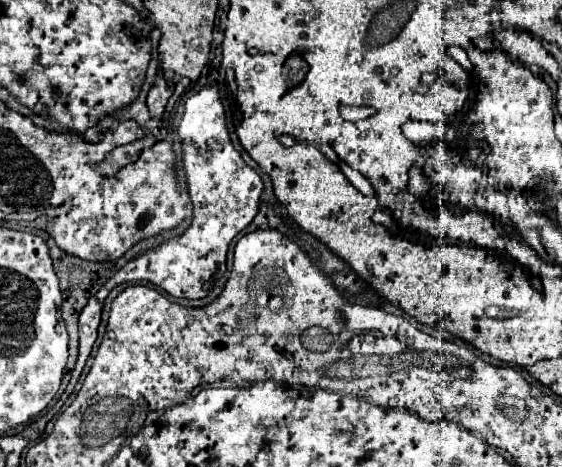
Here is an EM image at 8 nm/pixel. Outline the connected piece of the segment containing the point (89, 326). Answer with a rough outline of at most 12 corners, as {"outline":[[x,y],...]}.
{"outline":[[102,307],[80,313],[80,355],[72,371],[74,385],[96,343]]}

